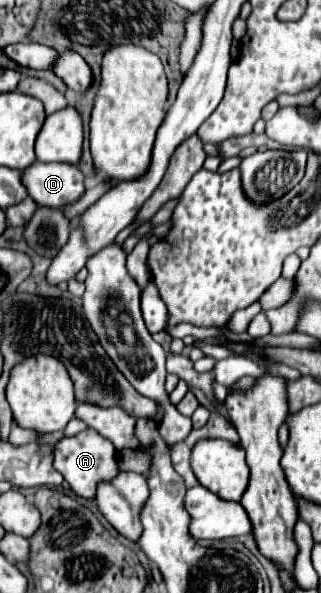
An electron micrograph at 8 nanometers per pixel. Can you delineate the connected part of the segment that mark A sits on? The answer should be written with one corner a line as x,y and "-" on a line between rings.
85,429
73,437
63,437
61,441
55,443
55,469
71,485
75,495
83,499
95,499
97,485
115,479
119,473
117,449
109,439
101,437
97,431

